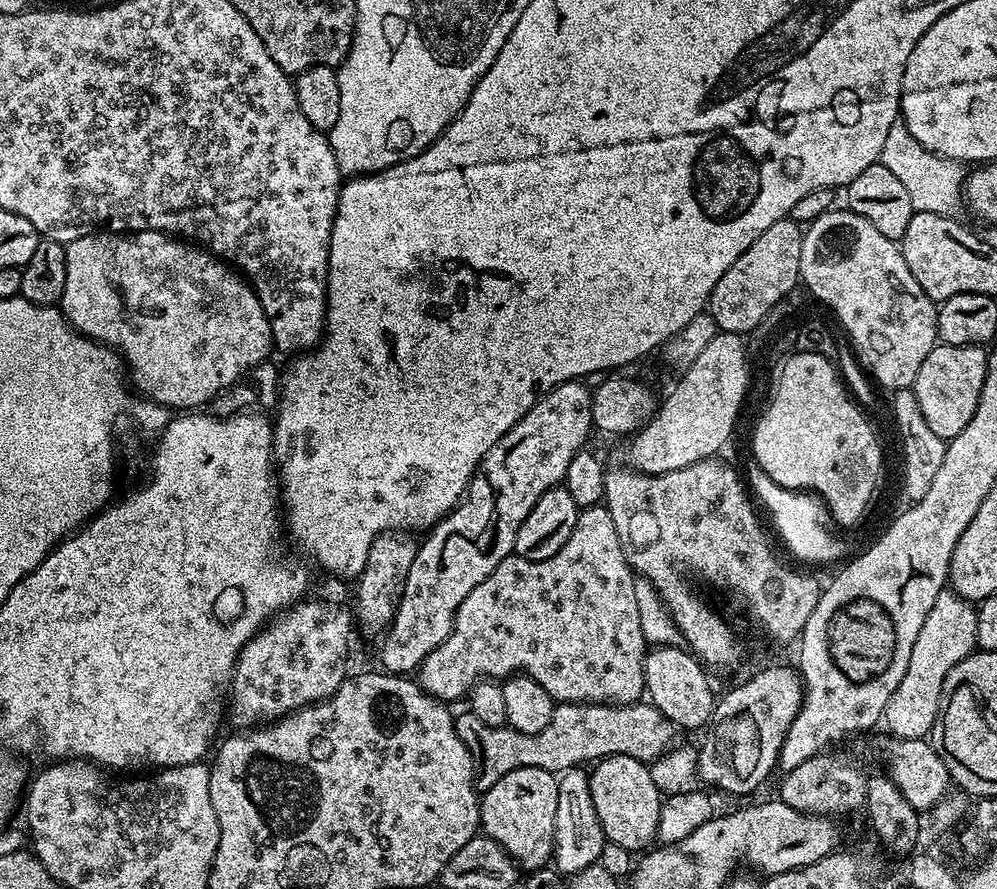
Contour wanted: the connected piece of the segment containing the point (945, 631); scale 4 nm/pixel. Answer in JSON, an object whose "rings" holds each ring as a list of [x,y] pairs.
{"rings":[[[951,590],[940,592],[934,606],[930,606],[930,614],[926,614],[926,622],[922,622],[922,630],[918,630],[914,650],[910,650],[910,666],[906,666],[902,682],[898,682],[898,690],[890,694],[890,702],[886,702],[882,717],[895,739],[923,740],[931,733],[946,674],[950,674],[954,665],[977,647],[976,614],[977,609],[969,601]]]}

